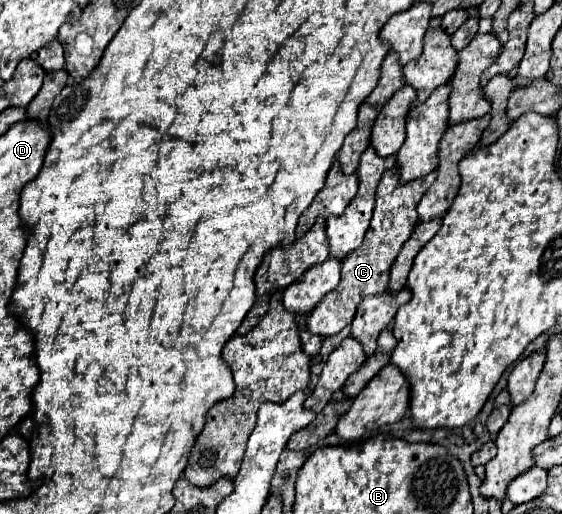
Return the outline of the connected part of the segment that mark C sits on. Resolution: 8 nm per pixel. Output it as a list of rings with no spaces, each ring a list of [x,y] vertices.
[[[393,166],[391,170],[385,172],[377,186],[377,196],[375,196],[375,210],[371,218],[369,232],[365,234],[363,244],[349,252],[343,258],[343,268],[341,268],[341,282],[337,288],[333,288],[329,294],[323,296],[323,300],[313,308],[309,316],[309,332],[319,334],[319,336],[333,336],[339,334],[347,324],[351,324],[357,304],[373,294],[381,294],[387,290],[389,284],[389,270],[401,250],[401,246],[409,240],[413,226],[419,222],[417,218],[417,204],[427,192],[427,188],[435,180],[435,172],[431,172],[425,178],[417,178],[411,182],[401,184],[399,182],[399,168]]]

